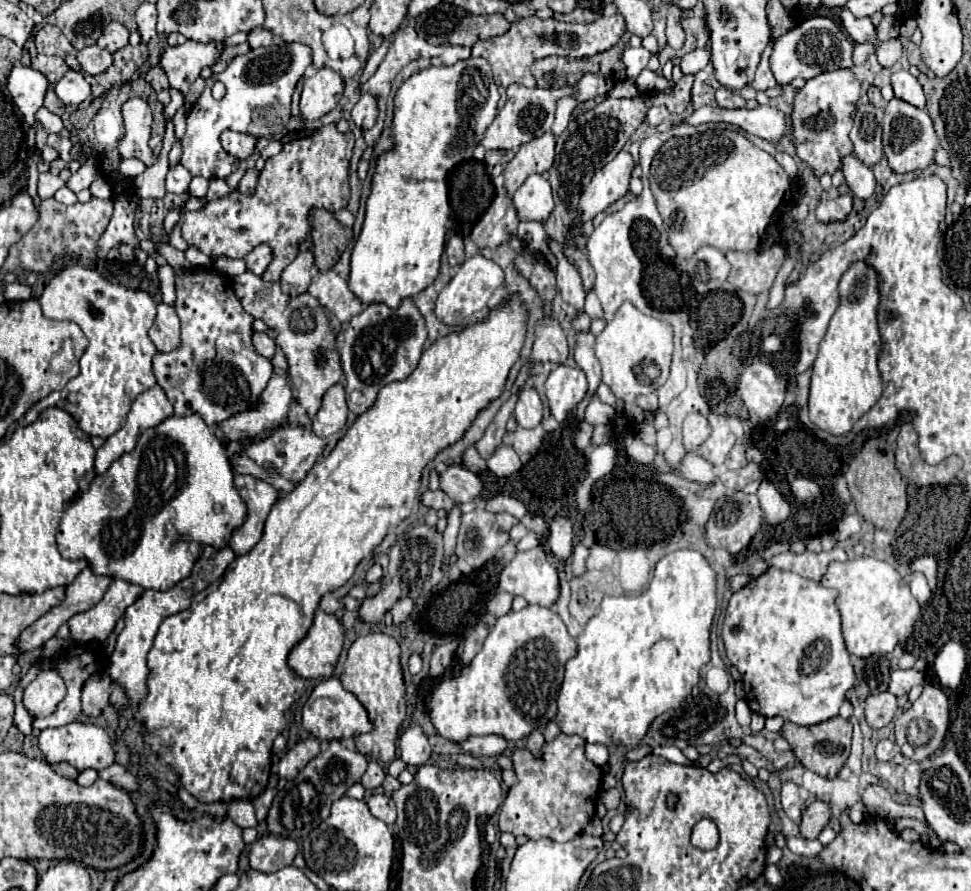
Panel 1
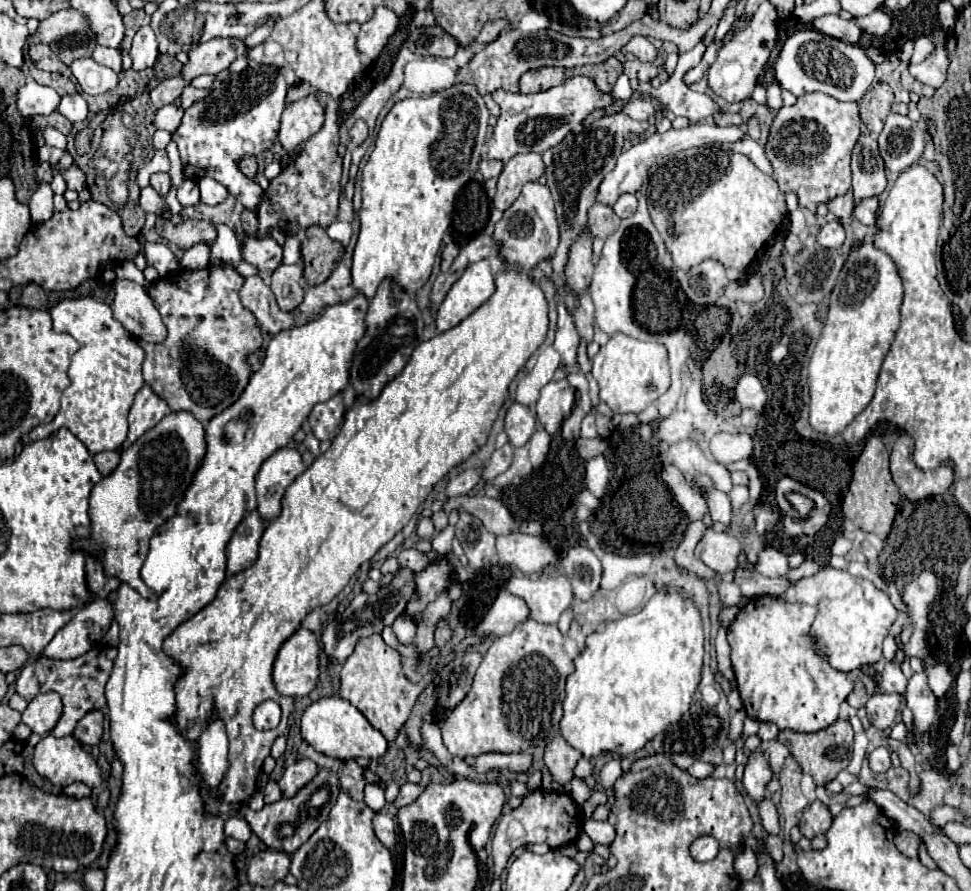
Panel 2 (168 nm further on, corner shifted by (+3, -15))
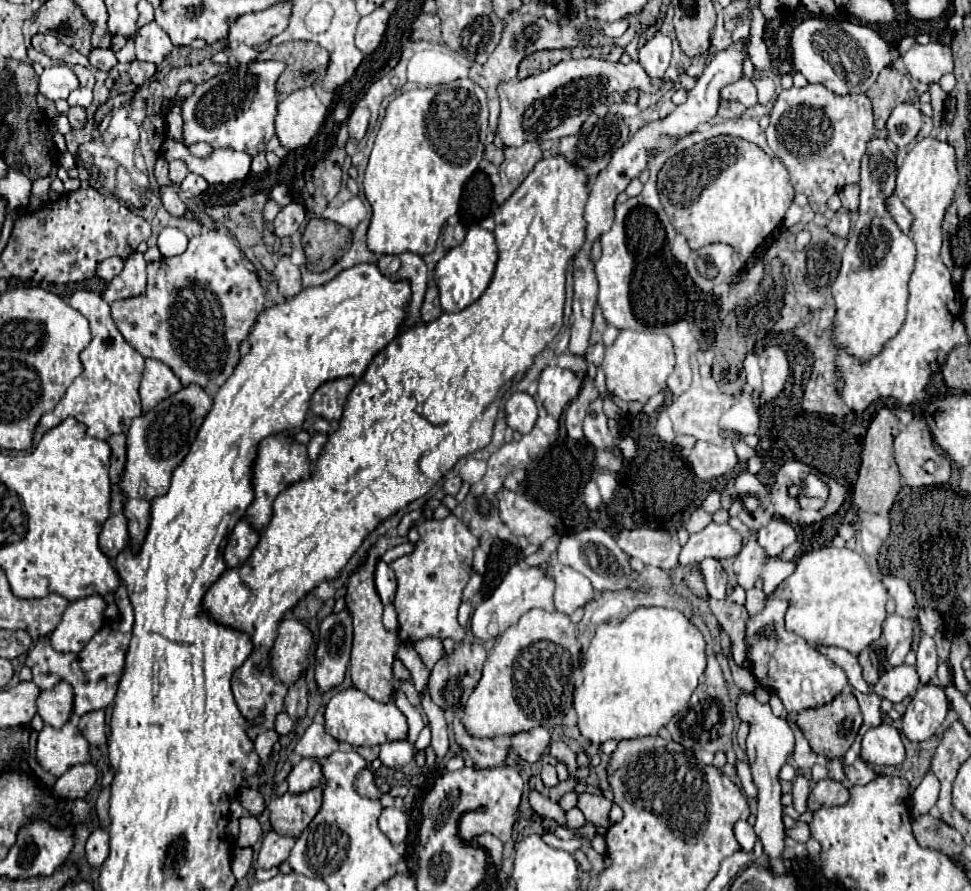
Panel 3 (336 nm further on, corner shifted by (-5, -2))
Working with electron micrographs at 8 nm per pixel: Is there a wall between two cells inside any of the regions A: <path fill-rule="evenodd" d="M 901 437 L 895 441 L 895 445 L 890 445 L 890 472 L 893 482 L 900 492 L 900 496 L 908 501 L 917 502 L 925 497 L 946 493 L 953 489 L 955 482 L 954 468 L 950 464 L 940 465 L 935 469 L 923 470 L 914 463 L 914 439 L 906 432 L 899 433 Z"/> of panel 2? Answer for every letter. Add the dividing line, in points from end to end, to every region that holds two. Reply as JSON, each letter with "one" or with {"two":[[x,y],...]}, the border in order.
{"A":"one"}

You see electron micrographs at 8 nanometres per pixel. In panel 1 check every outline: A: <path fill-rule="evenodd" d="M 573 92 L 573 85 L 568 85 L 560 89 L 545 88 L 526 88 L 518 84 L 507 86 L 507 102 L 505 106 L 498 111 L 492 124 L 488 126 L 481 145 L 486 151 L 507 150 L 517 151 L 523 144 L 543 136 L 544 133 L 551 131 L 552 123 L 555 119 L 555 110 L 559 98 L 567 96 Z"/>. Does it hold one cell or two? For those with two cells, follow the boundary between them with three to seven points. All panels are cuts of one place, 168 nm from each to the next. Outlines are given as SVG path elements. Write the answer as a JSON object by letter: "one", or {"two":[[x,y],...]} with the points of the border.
{"A":"one"}

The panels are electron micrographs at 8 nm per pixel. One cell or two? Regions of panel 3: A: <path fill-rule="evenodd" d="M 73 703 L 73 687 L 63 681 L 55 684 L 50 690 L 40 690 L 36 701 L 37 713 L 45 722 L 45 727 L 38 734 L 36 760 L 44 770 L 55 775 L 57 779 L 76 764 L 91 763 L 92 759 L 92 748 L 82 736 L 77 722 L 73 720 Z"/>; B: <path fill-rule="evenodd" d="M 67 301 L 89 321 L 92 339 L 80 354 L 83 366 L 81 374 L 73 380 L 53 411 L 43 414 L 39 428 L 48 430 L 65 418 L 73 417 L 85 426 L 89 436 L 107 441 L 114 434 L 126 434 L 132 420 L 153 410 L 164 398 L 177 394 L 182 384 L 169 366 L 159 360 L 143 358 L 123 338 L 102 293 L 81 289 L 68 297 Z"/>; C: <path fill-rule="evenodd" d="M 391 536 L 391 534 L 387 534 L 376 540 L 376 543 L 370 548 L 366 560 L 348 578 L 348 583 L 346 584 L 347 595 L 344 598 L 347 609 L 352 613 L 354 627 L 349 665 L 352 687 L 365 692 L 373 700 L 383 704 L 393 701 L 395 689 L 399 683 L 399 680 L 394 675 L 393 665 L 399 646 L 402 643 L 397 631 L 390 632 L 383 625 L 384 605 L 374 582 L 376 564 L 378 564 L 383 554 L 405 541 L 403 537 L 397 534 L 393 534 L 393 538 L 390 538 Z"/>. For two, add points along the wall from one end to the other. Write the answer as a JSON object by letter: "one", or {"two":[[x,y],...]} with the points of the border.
{"A":{"two":[[72,720],[68,720],[61,727],[57,728],[52,725],[45,725]]},"B":{"two":[[146,359],[138,388],[142,414]]},"C":"one"}

